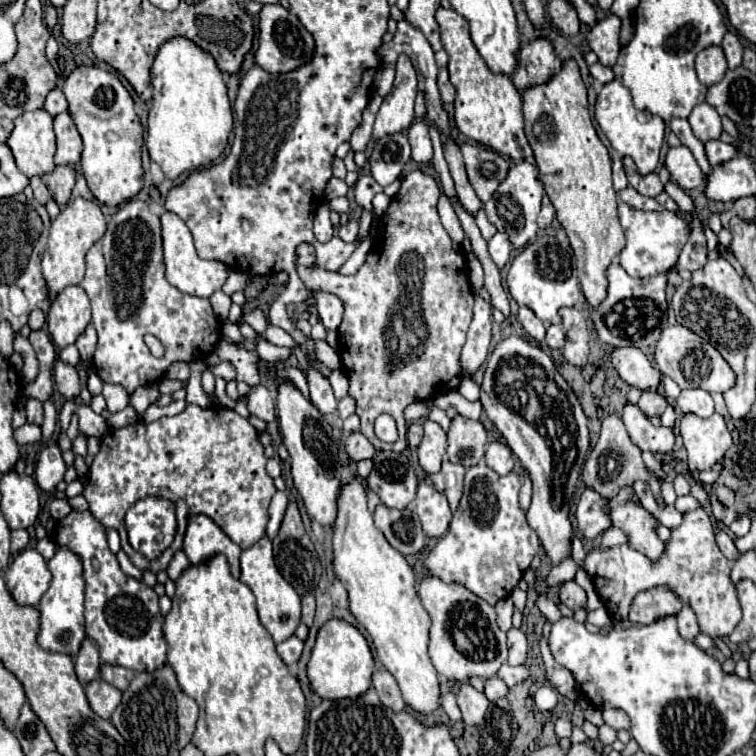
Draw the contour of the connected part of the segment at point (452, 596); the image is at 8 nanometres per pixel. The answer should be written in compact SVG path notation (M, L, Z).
M426 575L418 583L418 597L432 619L430 627L430 659L440 675L450 681L468 681L470 675L482 679L494 677L498 667L506 661L506 633L496 625L494 607L476 597L460 583L444 583L438 577Z

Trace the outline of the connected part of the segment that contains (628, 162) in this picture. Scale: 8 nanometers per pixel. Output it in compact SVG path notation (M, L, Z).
M630 157L624 159L624 169L626 169L626 175L628 175L628 183L630 183L638 193L642 193L642 195L646 195L646 197L656 197L656 195L664 189L662 181L658 179L656 173L640 175L638 169L636 169L636 165L634 165L634 161L632 161Z

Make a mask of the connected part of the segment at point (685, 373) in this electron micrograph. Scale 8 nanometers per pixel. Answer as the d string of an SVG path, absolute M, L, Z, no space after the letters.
M672 325L672 327L662 331L662 337L656 345L654 357L656 357L656 367L660 369L660 373L672 377L682 389L700 387L708 393L714 393L714 391L724 393L736 381L734 371L722 359L722 355L710 343L706 343L702 337L698 337L696 333L692 333L684 325Z

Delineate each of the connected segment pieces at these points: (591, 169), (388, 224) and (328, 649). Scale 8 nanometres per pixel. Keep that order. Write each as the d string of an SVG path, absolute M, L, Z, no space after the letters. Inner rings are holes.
M574 59L564 61L562 69L556 71L544 85L532 85L532 89L524 89L522 103L524 103L522 111L526 121L526 137L530 141L530 147L534 149L538 179L544 185L544 191L556 209L556 217L574 249L577 276L580 279L582 291L588 303L596 307L606 295L606 269L624 247L624 231L620 227L618 211L616 211L618 197L612 187L610 153L606 145L600 141L592 125L590 111L588 111L588 95L586 95L586 87L576 61Z
M420 169L410 171L398 193L390 199L386 213L378 221L376 245L368 255L370 261L354 275L340 275L328 273L326 269L316 267L316 253L312 245L304 243L296 247L296 271L304 285L312 291L322 289L338 295L344 303L344 317L338 327L338 353L342 359L344 373L350 379L350 395L356 399L356 413L360 415L360 433L378 447L390 451L404 451L406 447L406 421L402 411L406 405L424 401L428 397L436 397L460 385L460 349L466 341L466 331L472 321L472 307L474 295L468 277L468 259L466 251L456 245L442 227L436 201L440 195L440 187L432 175L422 173ZM382 413L394 417L398 427L398 441L396 443L382 443L374 435L374 419Z
M330 619L320 627L310 661L308 661L308 679L312 689L322 699L346 699L362 695L372 683L374 659L368 647L366 637L344 619Z

